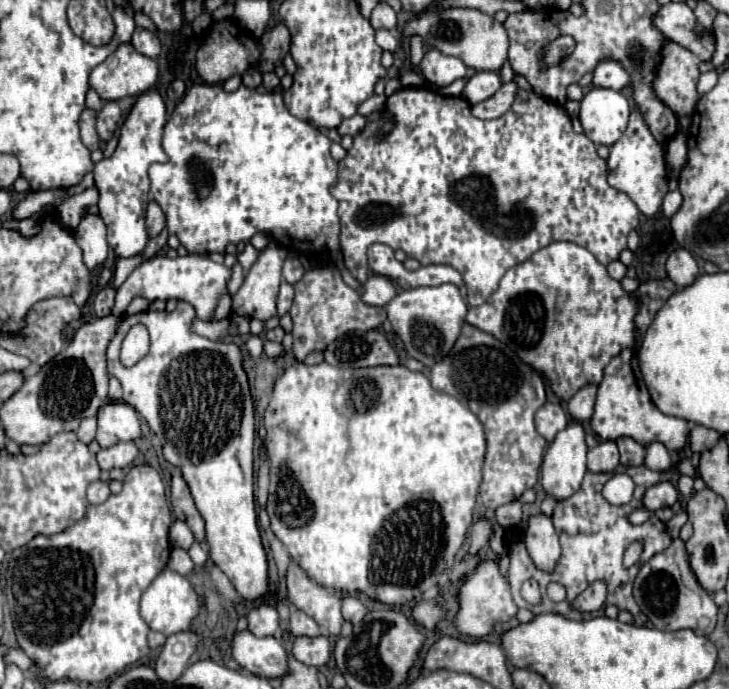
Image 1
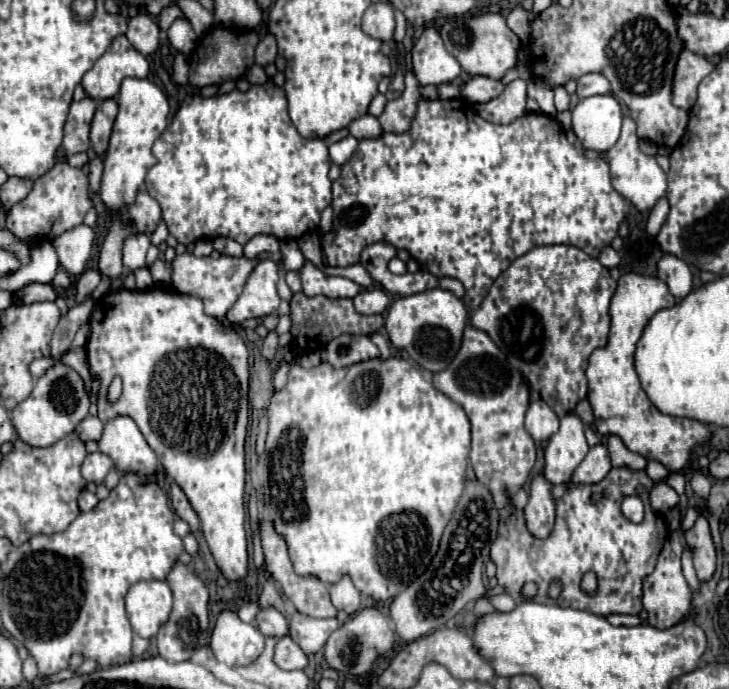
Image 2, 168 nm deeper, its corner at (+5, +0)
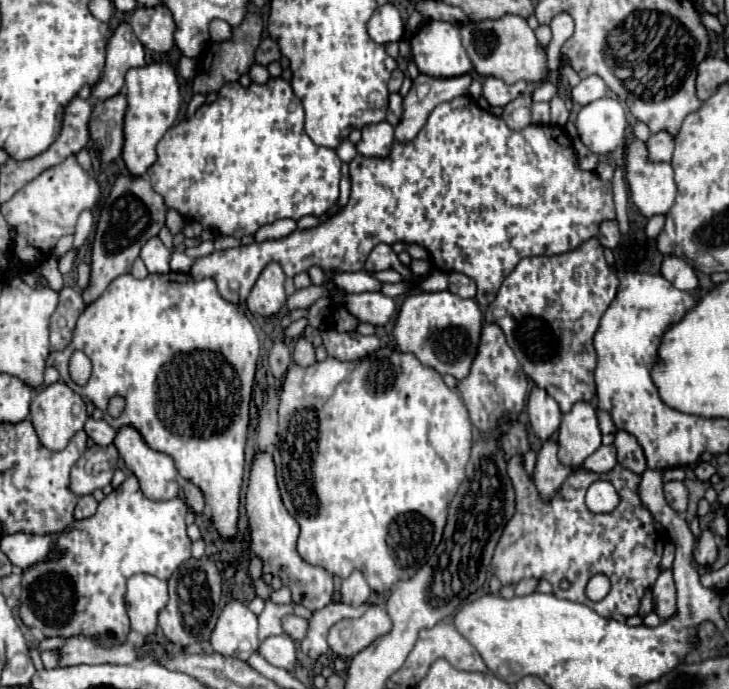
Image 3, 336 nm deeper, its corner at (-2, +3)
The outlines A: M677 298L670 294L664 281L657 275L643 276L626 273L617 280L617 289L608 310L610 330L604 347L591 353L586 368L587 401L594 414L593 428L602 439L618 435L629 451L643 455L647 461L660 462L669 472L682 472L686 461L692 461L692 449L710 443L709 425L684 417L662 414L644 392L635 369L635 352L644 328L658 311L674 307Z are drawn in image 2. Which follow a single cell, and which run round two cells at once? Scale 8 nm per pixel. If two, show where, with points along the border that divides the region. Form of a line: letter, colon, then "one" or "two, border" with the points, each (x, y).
A: one

